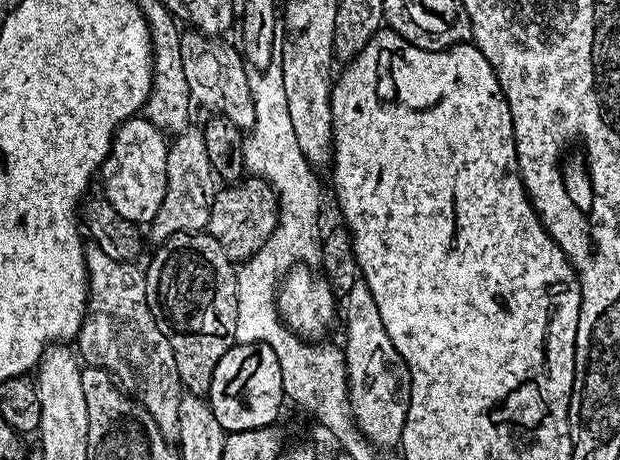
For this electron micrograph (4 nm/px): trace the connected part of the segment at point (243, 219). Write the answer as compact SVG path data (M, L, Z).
M250 175L237 183L227 184L215 192L212 203L210 204L210 214L208 215L205 232L210 233L212 239L216 239L216 243L220 243L220 247L224 247L224 251L230 256L231 261L235 263L245 263L268 241L272 235L272 231L276 231L277 222L277 193L275 193L272 186L269 185L263 177Z

